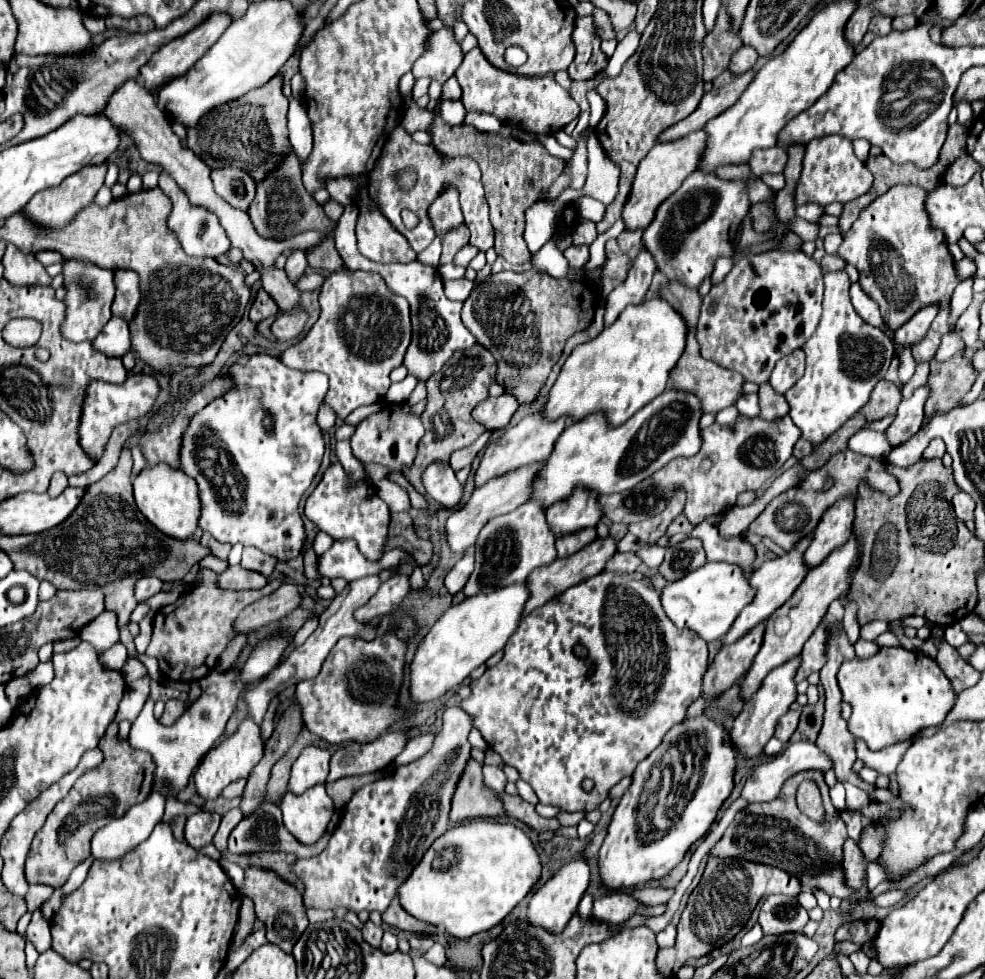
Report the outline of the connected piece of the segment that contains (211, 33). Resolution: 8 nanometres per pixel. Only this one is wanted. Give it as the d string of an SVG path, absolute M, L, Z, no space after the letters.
M213 14L213 16L209 16L201 26L197 26L195 30L191 30L191 32L187 32L185 36L179 36L179 38L171 40L169 44L165 44L161 50L157 50L157 52L151 56L149 64L145 64L145 66L141 68L143 86L151 92L151 90L155 90L157 86L165 84L167 80L173 80L173 78L177 78L177 76L183 76L183 74L185 74L187 70L191 70L193 64L219 40L219 36L227 30L227 26L229 26L231 22L233 22L231 16L227 16L227 14Z

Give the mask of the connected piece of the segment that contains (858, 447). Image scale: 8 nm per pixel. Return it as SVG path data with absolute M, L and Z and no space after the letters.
M863 428L861 432L849 438L849 450L863 456L871 456L871 458L887 458L891 452L891 446L883 432Z

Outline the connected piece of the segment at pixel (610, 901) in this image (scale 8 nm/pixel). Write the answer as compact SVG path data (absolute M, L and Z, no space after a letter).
M613 892L609 896L597 898L593 904L593 916L597 920L609 920L609 922L625 922L631 918L639 908L649 908L641 900L631 898L627 892Z

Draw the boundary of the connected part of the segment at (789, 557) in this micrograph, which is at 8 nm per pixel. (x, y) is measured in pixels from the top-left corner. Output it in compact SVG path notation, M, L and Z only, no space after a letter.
M803 538L791 552L787 552L785 556L779 556L779 558L767 560L761 568L757 568L757 570L753 572L753 576L751 576L749 582L751 582L751 586L757 590L757 592L755 592L755 598L741 610L741 614L739 614L737 620L733 622L731 630L723 636L723 644L725 644L725 646L727 646L727 644L733 644L733 642L739 640L741 636L745 636L747 630L751 630L751 628L763 624L777 608L781 608L781 604L785 604L785 602L791 598L791 594L797 590L797 586L803 582L803 578L805 578L805 574L807 574L807 570L805 570L805 566L803 566L803 552L807 550L807 542L809 542L809 538Z

